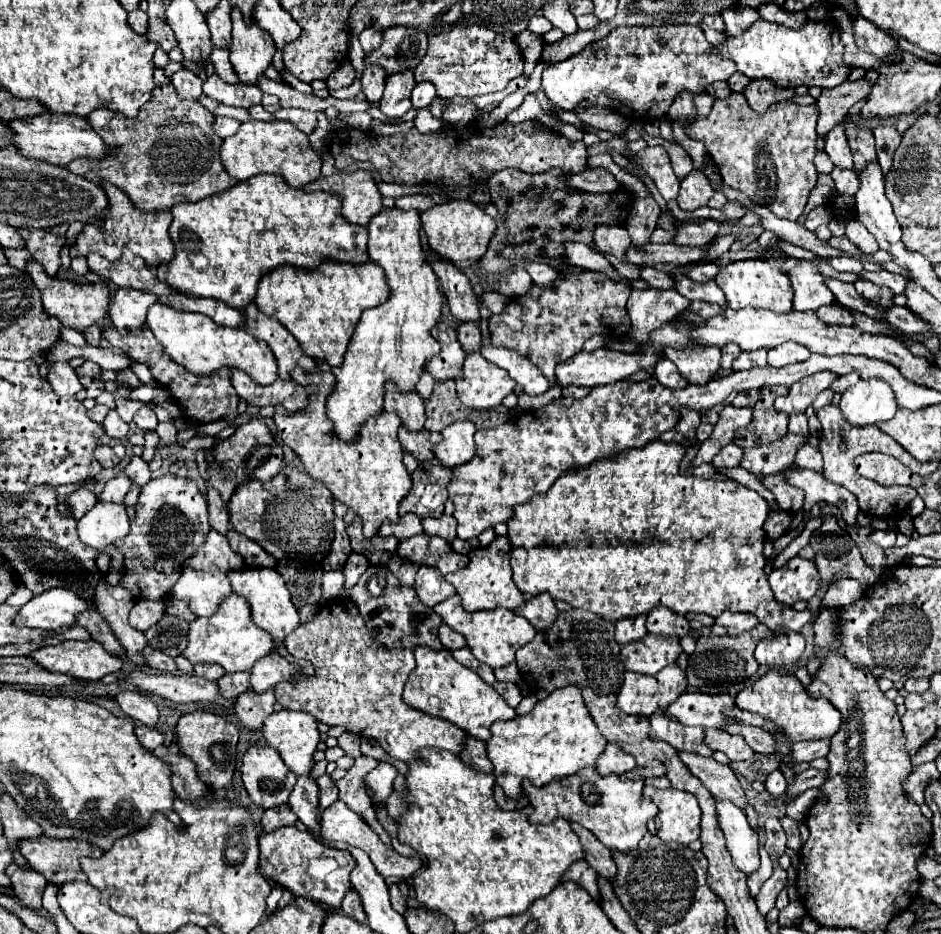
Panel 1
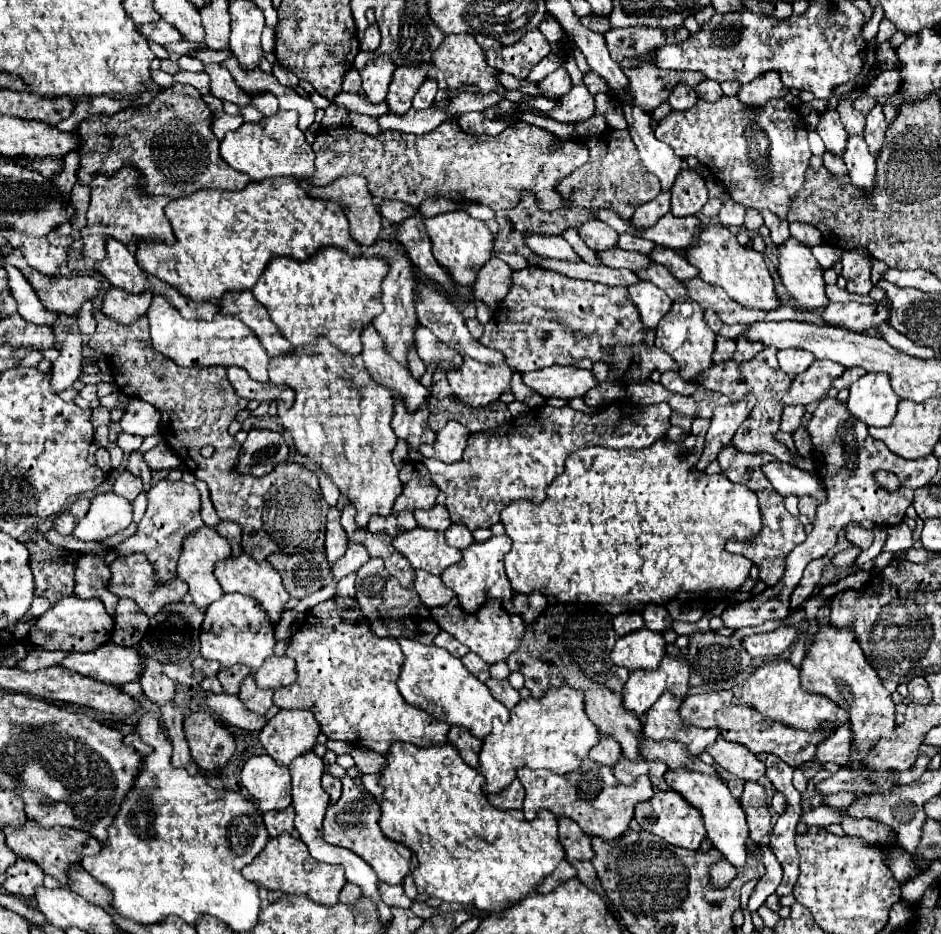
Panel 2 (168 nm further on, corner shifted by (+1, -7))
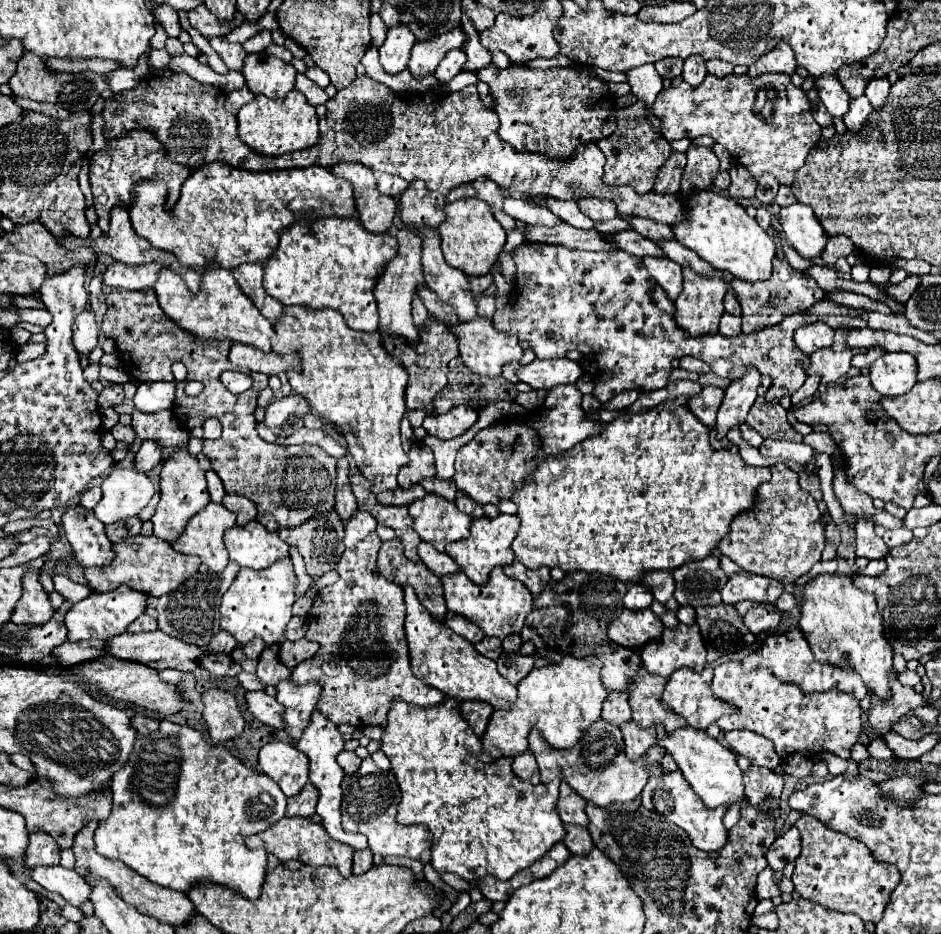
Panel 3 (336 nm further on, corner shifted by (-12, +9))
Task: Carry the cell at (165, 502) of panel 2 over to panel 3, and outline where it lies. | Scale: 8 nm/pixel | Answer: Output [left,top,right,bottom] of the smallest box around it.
[150,452,210,544]

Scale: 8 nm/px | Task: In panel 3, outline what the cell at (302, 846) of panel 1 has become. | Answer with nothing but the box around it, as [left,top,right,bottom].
[246,816,354,876]

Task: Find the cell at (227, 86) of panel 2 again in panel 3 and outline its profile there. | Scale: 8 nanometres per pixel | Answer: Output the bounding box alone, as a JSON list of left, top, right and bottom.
[210,38,246,72]

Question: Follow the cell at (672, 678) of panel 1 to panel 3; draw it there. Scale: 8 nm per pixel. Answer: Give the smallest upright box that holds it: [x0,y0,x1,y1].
[640,624,706,678]

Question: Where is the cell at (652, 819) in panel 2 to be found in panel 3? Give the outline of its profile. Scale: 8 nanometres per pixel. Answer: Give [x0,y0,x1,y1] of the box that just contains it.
[642,770,726,852]

